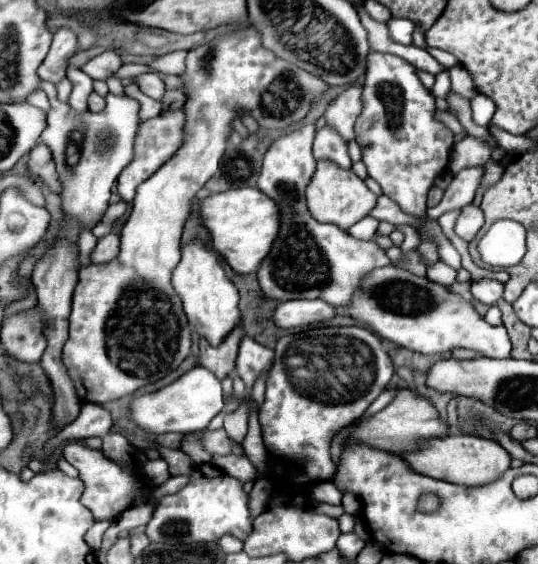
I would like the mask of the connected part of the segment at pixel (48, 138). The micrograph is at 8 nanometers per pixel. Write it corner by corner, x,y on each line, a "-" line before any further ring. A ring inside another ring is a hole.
41,81
41,89
47,93
51,109
47,113
47,129
41,135
41,143
45,143
51,153
59,173
61,183
61,209
63,209
63,227
57,229
53,239
45,241
45,251
37,259
41,261
49,249
63,237
69,243
77,245
81,231
91,231
105,215
109,207
111,187
119,173
133,159
133,139
139,127
139,103
131,97
107,95
107,107
101,113
87,111
85,115
73,115
67,103
57,99
57,89
49,81

